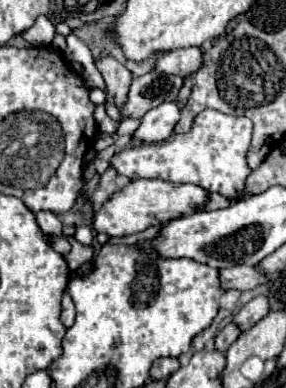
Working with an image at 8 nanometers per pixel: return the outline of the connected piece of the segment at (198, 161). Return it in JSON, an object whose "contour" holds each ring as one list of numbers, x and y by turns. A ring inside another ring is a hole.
{"contour":[[214,109,202,111,190,133,174,135,164,143,144,143,130,147,112,157,112,167,128,179,164,179,172,183,196,183,210,193,222,193,228,199,238,199,246,177,252,169,246,163,246,151,252,137,252,123,246,117,226,115]]}

